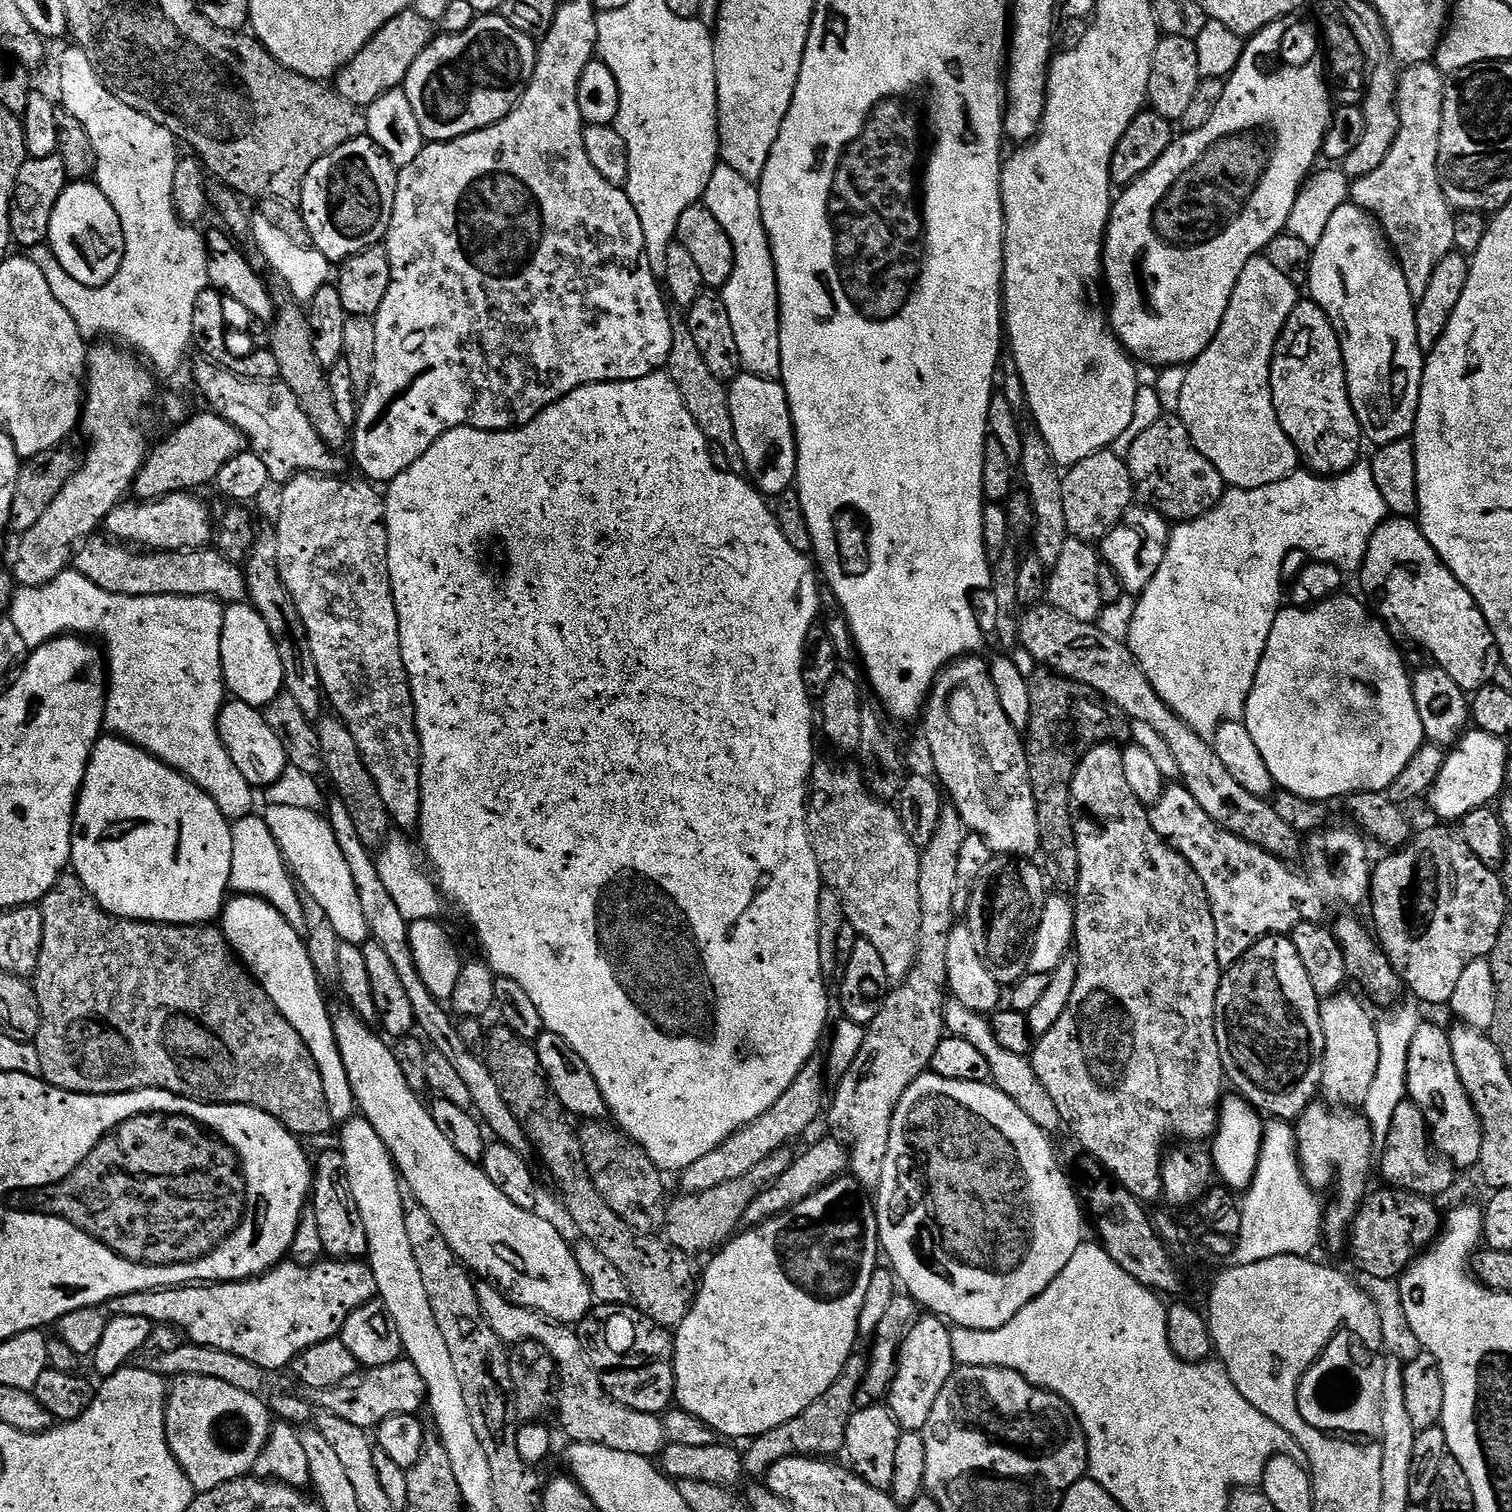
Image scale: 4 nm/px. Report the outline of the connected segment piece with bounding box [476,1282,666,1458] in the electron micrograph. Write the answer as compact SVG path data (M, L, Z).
M477 1283L476 1293L482 1312L486 1314L486 1322L490 1322L494 1334L498 1334L498 1338L502 1338L505 1345L511 1346L522 1340L536 1340L542 1346L546 1346L546 1350L550 1350L556 1363L556 1371L560 1373L560 1424L569 1436L569 1441L606 1446L610 1450L622 1450L622 1454L659 1457L666 1444L663 1419L655 1412L630 1410L617 1400L609 1398L598 1374L592 1368L592 1363L588 1360L588 1355L584 1353L579 1336L569 1325L559 1324L557 1320L543 1316L540 1312L512 1304L504 1293L490 1283Z

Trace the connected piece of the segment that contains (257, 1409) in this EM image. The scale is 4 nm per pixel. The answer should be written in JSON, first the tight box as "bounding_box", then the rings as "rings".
{"bounding_box":[166,1376,273,1493],"rings":[[[177,1376],[171,1381],[166,1406],[166,1438],[174,1458],[197,1493],[214,1490],[214,1486],[249,1475],[258,1462],[258,1454],[262,1454],[266,1446],[273,1423],[269,1405],[260,1396],[246,1394],[246,1390],[238,1390],[227,1382],[218,1382],[218,1378]]]}

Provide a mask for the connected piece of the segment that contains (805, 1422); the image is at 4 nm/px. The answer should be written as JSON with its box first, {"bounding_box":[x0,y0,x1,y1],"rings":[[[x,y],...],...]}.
{"bounding_box":[742,1354,868,1477],"rings":[[[854,1354],[848,1360],[844,1367],[844,1372],[822,1394],[812,1403],[808,1409],[802,1410],[792,1421],[770,1430],[768,1433],[762,1433],[751,1441],[752,1449],[742,1456],[742,1463],[749,1473],[763,1477],[768,1471],[768,1467],[774,1462],[778,1462],[787,1456],[811,1456],[813,1458],[832,1458],[835,1452],[838,1454],[844,1452],[844,1443],[846,1442],[846,1426],[850,1422],[852,1413],[856,1411],[858,1405],[856,1402],[856,1392],[864,1381],[864,1375],[868,1372],[867,1355],[860,1356]]]}

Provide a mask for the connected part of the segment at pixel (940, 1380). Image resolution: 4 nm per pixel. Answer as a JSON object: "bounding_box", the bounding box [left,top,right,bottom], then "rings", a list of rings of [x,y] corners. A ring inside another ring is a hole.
{"bounding_box":[886,1314,953,1431],"rings":[[[935,1314],[921,1315],[902,1342],[900,1356],[896,1360],[896,1377],[886,1397],[886,1407],[892,1411],[903,1431],[924,1429],[930,1410],[934,1410],[934,1402],[938,1402],[938,1394],[942,1394],[942,1386],[946,1386],[953,1371],[952,1328]]]}

